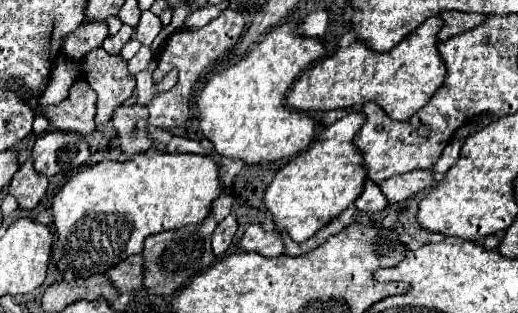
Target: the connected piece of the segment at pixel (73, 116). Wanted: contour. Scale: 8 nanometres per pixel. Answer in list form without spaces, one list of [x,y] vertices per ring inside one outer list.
[[[76,82],[62,104],[46,108],[48,120],[52,120],[58,130],[76,132],[84,136],[96,130],[94,114],[96,114],[96,92],[84,82]]]

